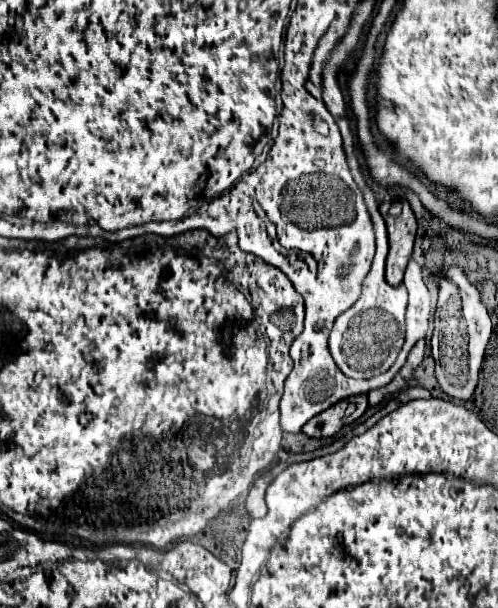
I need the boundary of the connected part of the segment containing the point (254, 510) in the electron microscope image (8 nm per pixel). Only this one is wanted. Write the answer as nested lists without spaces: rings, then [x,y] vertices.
[[[260,475],[254,481],[254,485],[248,493],[248,499],[246,499],[246,509],[248,509],[250,517],[264,517],[268,513],[268,507],[266,507],[266,501],[264,501],[266,487],[268,487],[268,483],[264,483],[264,475]]]

